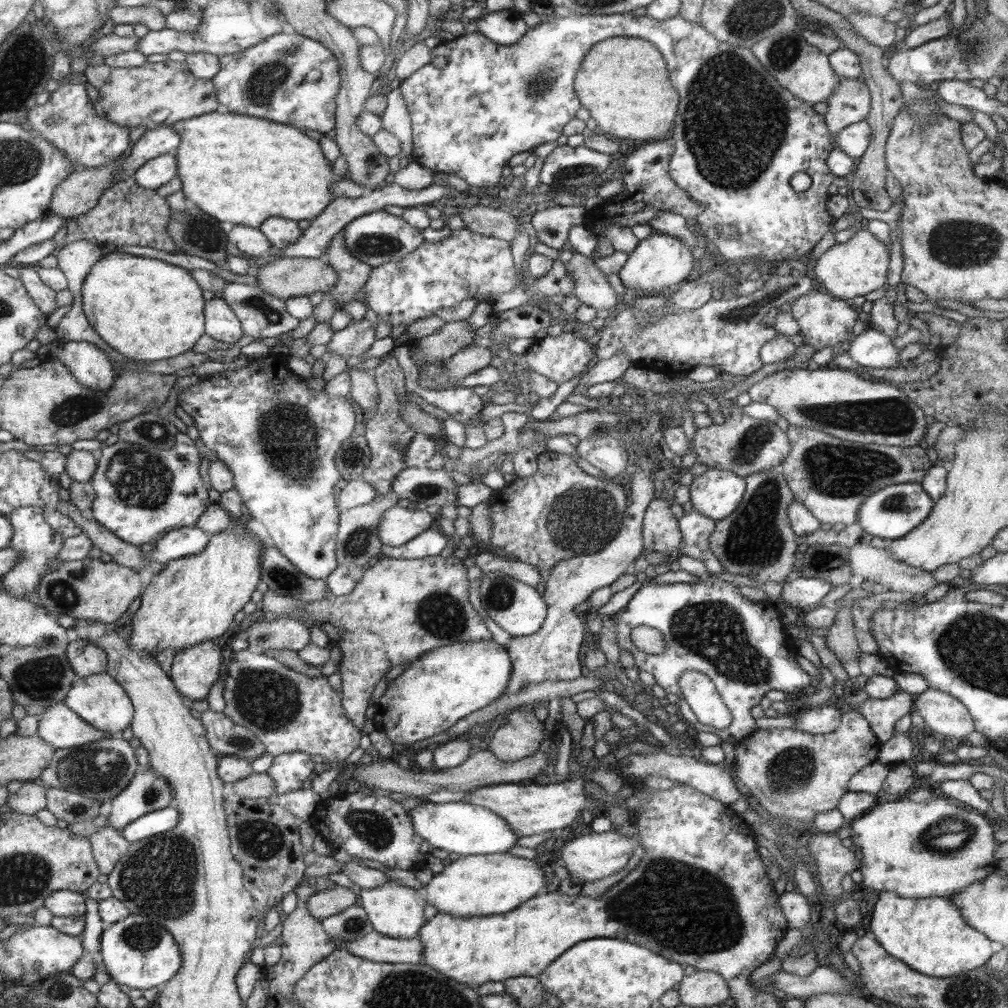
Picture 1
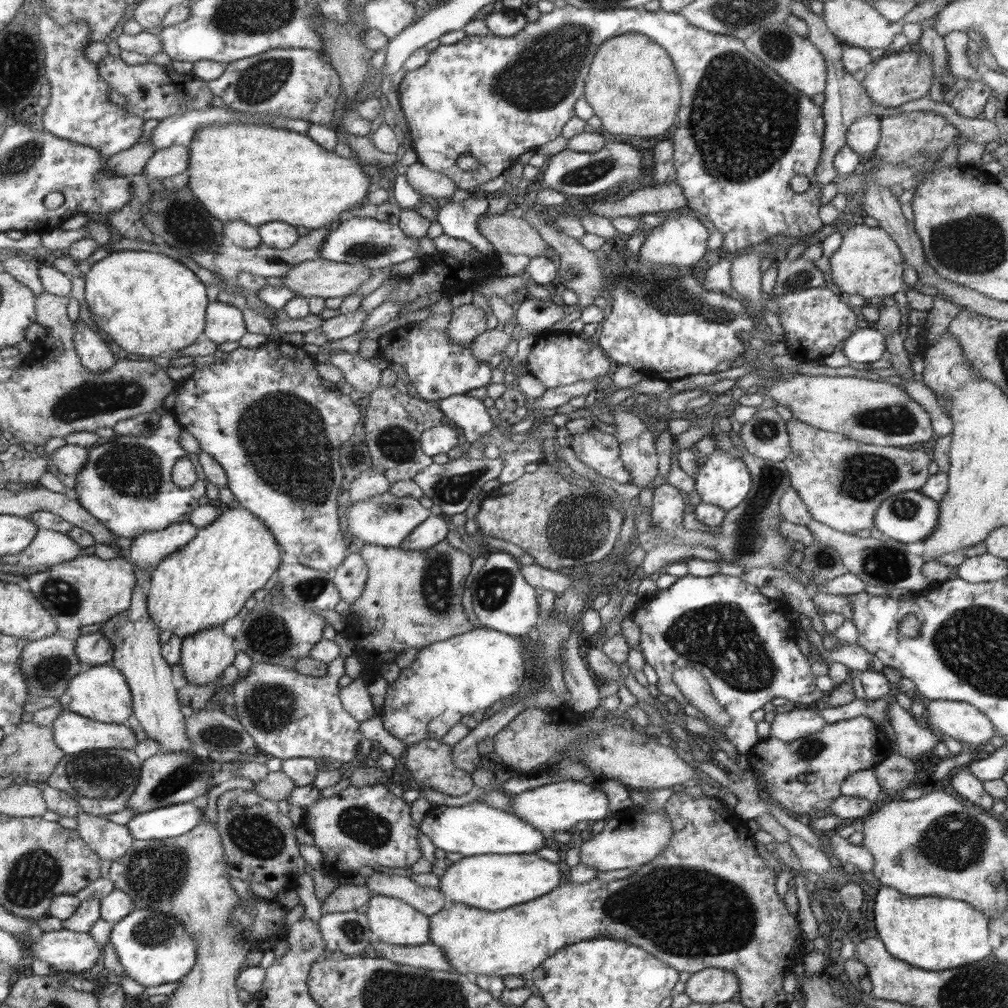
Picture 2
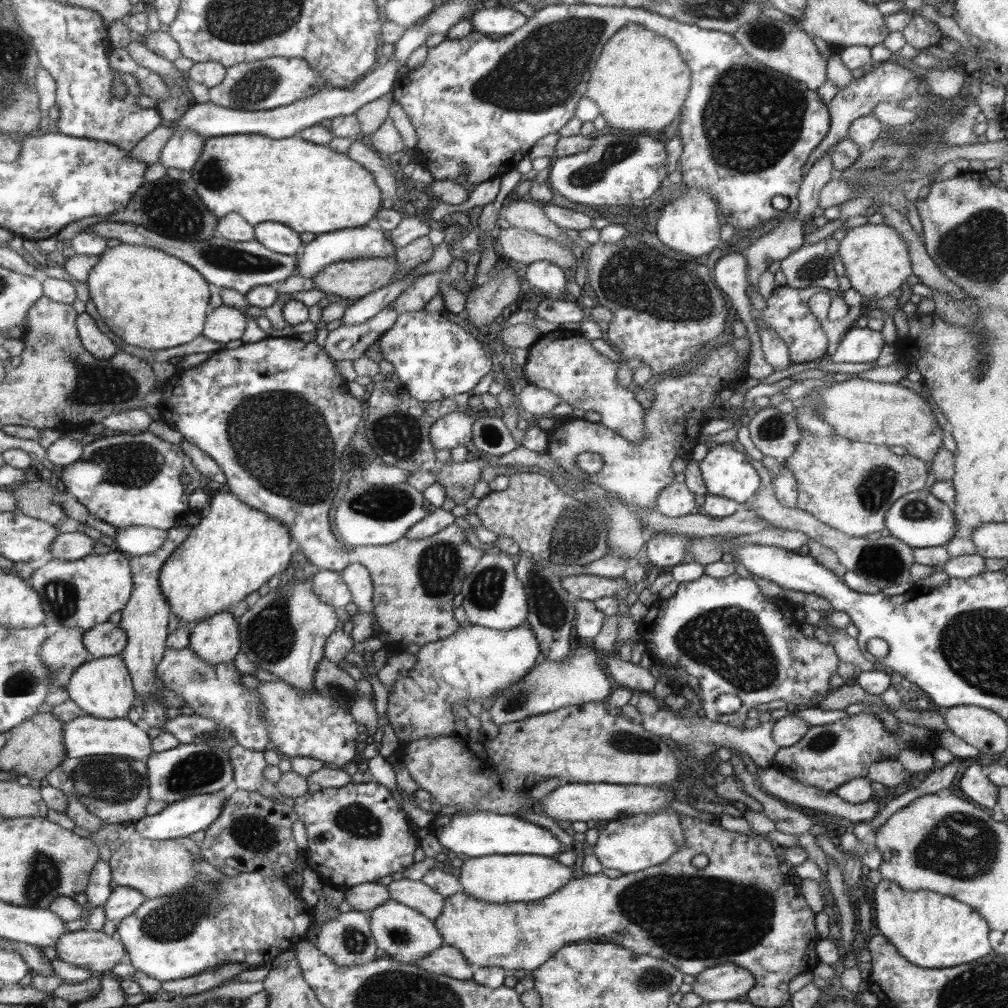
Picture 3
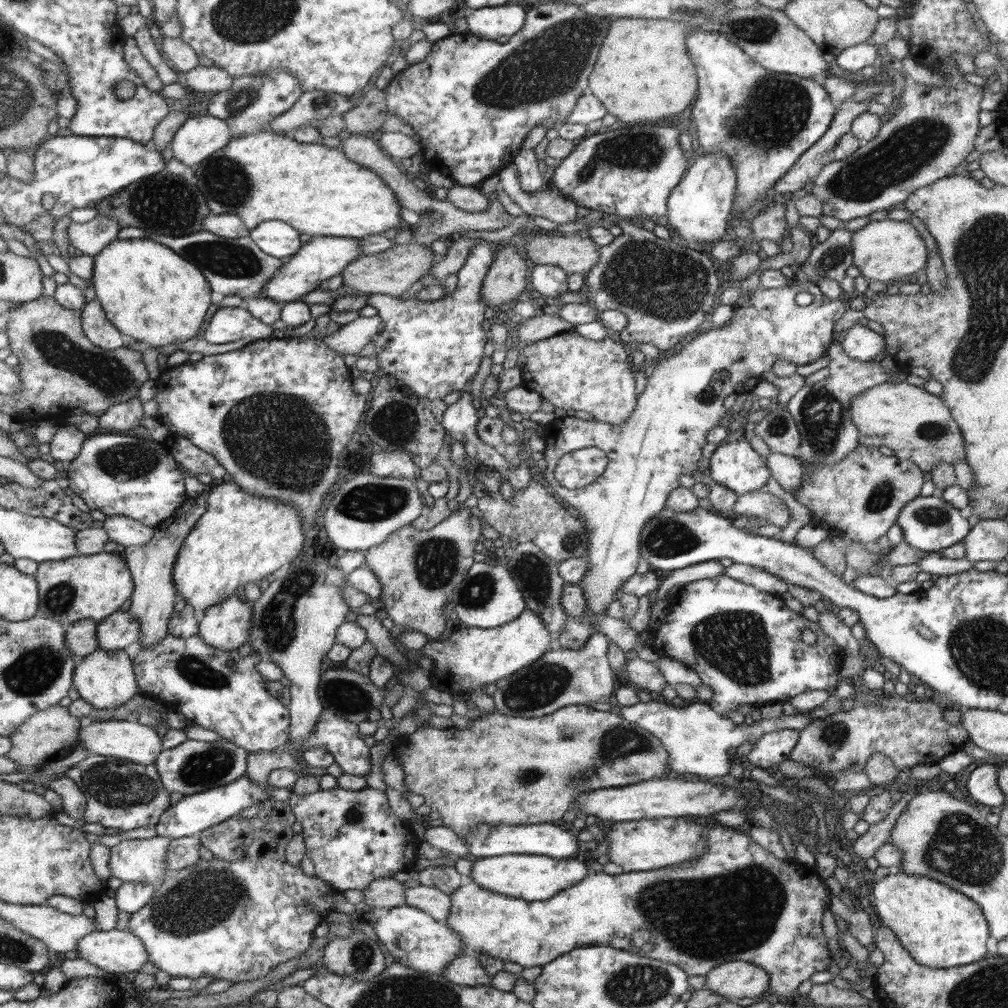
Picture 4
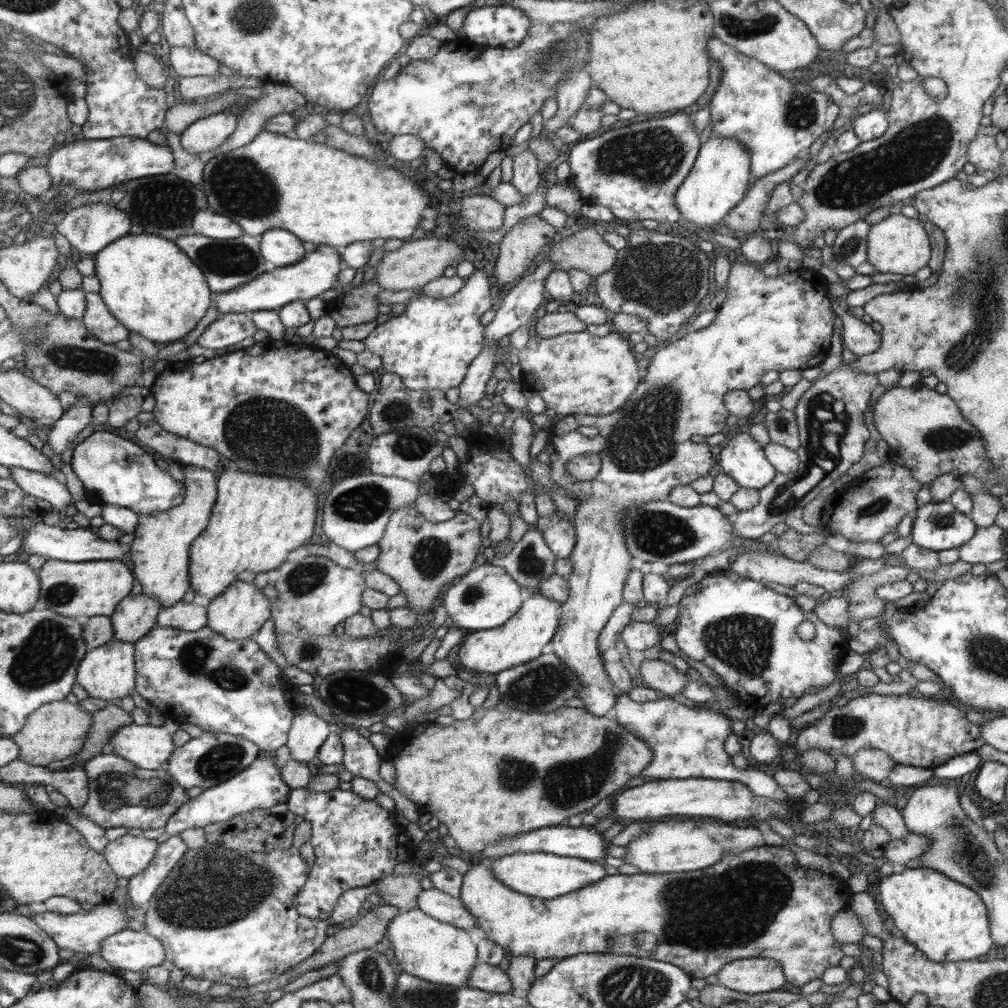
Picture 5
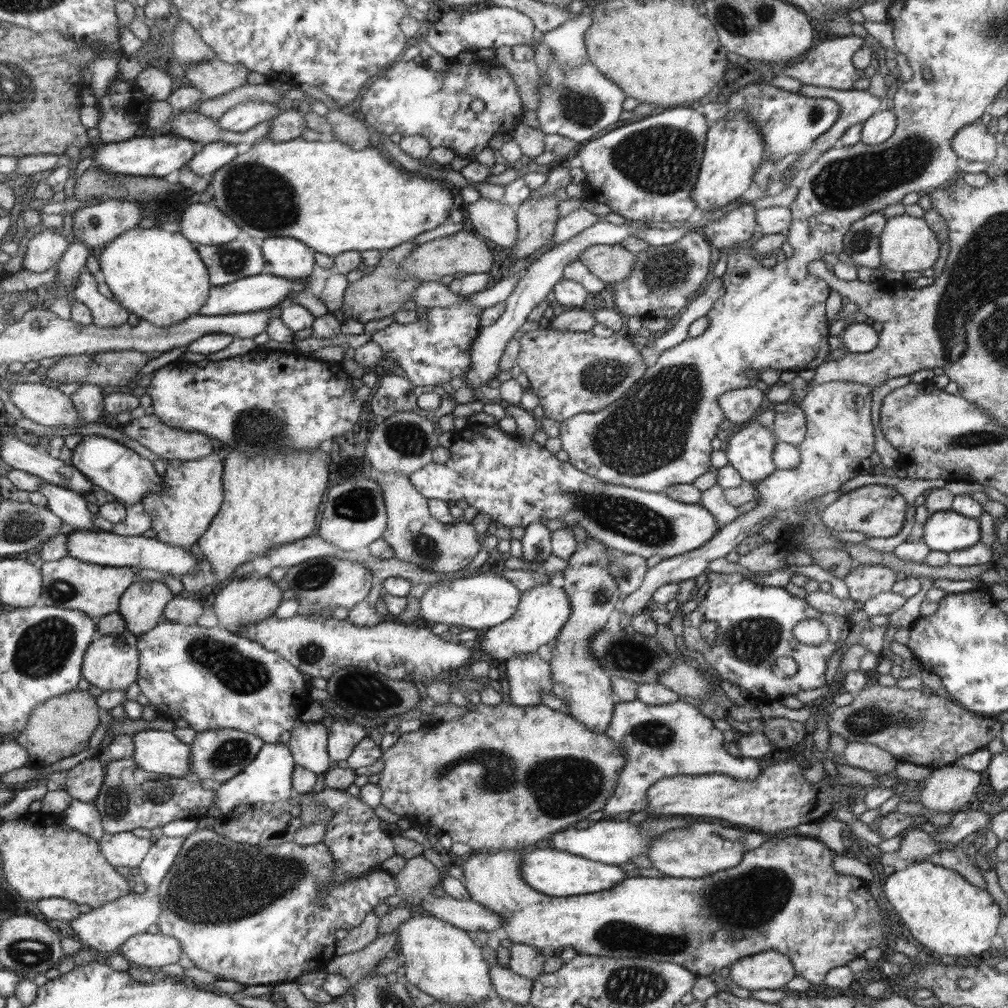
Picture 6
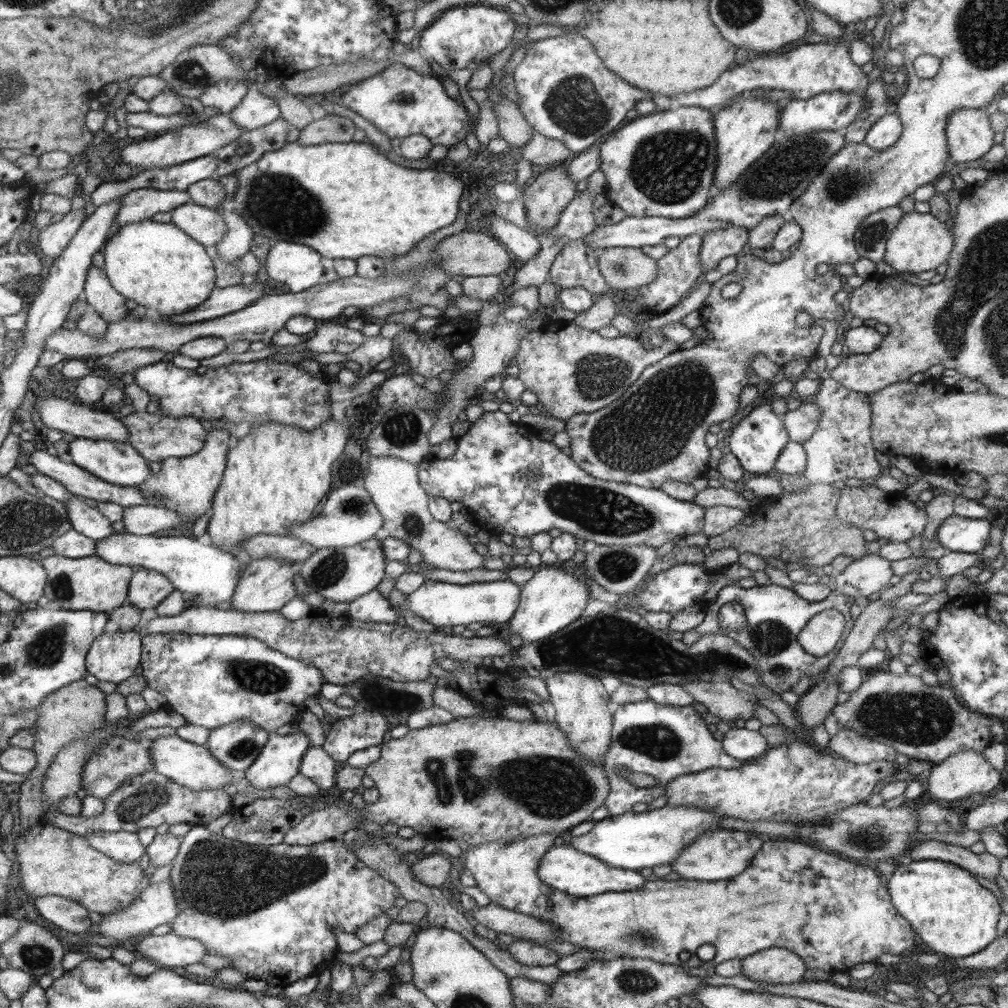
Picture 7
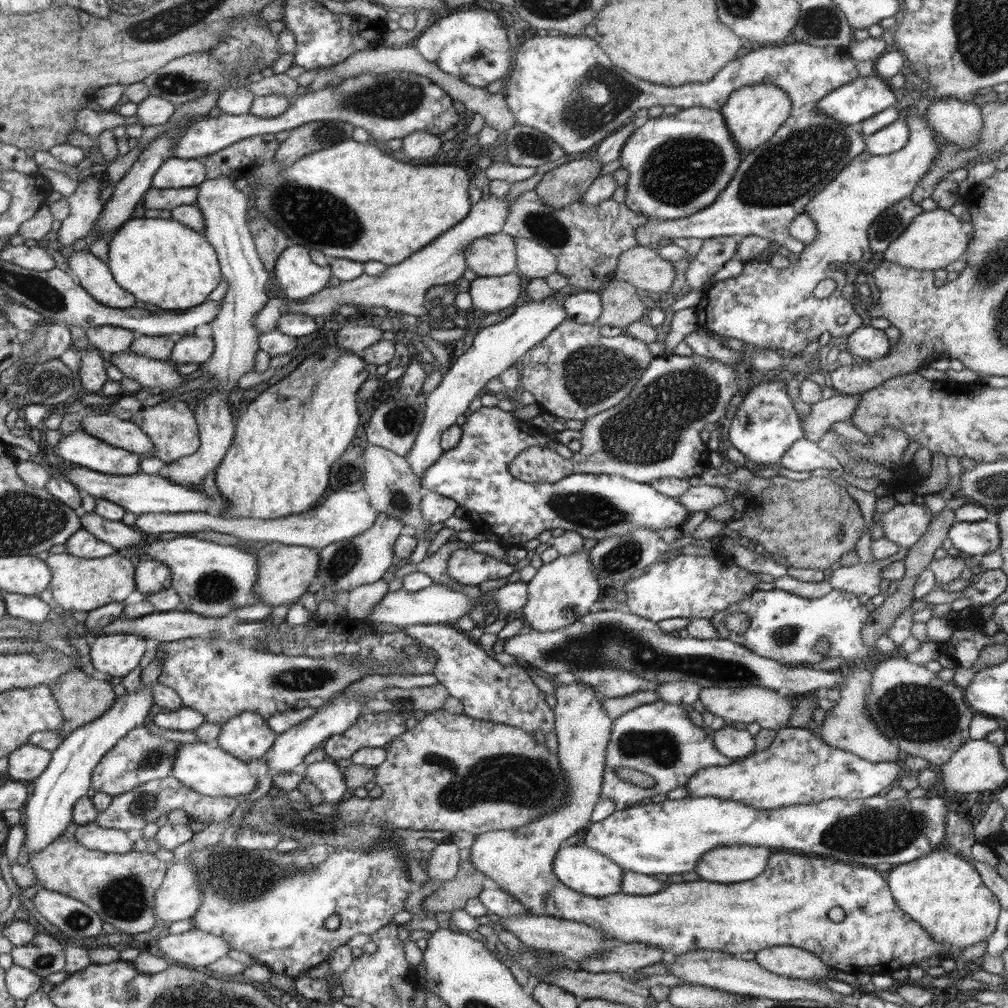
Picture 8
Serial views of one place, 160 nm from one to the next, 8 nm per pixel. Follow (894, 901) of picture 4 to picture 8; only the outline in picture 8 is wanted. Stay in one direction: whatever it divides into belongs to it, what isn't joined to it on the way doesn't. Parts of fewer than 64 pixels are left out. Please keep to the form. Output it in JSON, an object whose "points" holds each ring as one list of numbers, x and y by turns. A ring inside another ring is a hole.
{"points":[[942,848,914,862,894,866,888,872,888,884,896,904,923,926,934,941,942,943,952,953,987,941,997,928,1001,910,997,896,958,852]]}

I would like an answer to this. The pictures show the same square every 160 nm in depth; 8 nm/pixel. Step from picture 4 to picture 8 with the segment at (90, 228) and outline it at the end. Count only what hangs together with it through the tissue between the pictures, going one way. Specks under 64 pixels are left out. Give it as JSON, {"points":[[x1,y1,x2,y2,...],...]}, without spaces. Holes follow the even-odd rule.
{"points":[[151,186,143,199,144,210,172,210,180,205,194,205,197,186,181,189,157,189]]}

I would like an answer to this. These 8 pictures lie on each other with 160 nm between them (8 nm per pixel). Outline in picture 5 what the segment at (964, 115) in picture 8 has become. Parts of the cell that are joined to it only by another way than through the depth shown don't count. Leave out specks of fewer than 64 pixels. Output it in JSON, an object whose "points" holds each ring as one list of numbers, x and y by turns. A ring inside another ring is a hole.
{"points":[[977,134,977,137,968,145,968,158,976,168,988,173,990,177,1000,172,1000,156,1002,151,996,145,995,137]]}

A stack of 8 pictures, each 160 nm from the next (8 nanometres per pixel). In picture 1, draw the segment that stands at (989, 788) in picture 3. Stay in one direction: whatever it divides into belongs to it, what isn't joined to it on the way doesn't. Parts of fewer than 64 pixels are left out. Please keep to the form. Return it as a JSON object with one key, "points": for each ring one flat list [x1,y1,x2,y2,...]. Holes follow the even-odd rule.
{"points":[[946,780,937,785,945,798,971,810,986,814,991,809,990,801,984,800,970,780]]}

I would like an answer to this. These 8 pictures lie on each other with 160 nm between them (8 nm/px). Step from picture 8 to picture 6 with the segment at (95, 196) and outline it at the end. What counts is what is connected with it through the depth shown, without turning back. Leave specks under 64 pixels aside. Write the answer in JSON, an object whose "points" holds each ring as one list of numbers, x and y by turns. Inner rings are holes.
{"points":[[46,228,29,240,22,258,24,270,44,272,55,267,69,247,66,237,62,237,60,228]]}

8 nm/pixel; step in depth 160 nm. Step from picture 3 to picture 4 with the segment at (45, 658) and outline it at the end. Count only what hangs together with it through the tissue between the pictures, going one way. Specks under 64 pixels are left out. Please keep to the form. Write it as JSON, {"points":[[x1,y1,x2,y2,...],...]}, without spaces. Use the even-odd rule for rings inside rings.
{"points":[[91,618,65,625,66,643,69,651,80,659,99,649,97,624]]}

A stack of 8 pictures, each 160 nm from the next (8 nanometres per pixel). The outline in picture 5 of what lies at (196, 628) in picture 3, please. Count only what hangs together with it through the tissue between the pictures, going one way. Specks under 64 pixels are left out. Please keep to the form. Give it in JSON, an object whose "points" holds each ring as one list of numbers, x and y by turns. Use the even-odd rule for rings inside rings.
{"points":[[236,580,227,591,210,602,207,607,207,626,228,640,249,638,271,618,272,600,266,598,262,591,254,583]]}

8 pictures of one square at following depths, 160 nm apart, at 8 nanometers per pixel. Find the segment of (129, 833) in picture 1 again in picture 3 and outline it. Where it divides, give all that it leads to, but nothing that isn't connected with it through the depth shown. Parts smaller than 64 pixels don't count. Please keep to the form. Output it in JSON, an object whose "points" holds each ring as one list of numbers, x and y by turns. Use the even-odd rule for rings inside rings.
{"points":[[221,791,216,794,197,795,169,804,159,814,144,816,136,823,137,836,150,840,190,838,196,832,210,828,219,819,224,810,224,802,226,802,226,795]]}

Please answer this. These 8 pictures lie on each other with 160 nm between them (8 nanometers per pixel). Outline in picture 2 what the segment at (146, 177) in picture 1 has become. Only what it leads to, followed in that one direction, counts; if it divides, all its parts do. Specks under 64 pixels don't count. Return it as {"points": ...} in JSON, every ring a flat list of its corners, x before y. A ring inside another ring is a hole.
{"points":[[170,146,157,150,146,163,143,173,158,180,164,180,168,176,176,176,186,172,189,159,187,146]]}

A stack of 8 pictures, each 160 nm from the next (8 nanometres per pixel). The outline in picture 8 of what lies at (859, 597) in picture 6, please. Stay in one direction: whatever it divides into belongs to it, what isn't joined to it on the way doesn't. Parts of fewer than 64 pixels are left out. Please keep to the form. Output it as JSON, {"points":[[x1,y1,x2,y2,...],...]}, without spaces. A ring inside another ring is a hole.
{"points":[[900,547,900,552,885,559,875,559,870,563,858,563,852,566,841,566,833,570,828,581,832,589,848,592,859,597,866,595,873,598,881,594,882,569,891,562,903,560,908,548]]}

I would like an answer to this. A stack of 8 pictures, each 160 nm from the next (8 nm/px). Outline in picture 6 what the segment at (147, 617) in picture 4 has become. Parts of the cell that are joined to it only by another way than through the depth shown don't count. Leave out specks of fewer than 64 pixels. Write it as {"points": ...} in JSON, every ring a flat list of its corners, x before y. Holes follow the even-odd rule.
{"points":[[214,450,200,461,172,460,167,462,165,484,159,490,153,490,141,500,143,511,150,515,151,529,156,532,156,540,190,550,192,544,208,530,212,519,218,514,222,500,222,450]]}

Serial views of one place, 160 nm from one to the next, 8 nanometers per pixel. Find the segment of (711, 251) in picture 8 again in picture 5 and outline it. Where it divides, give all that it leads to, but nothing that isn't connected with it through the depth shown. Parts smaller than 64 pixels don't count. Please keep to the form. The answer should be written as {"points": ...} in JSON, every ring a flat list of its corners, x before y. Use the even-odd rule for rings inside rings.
{"points":[[810,155,799,157,780,171,753,180,745,197,739,202,738,206,732,208,730,214,721,223,726,223,728,228,736,232,749,233,751,236,757,234,758,226,764,218,768,201,775,188,779,184,789,182,789,180,791,182,792,178,811,162,811,159]]}

